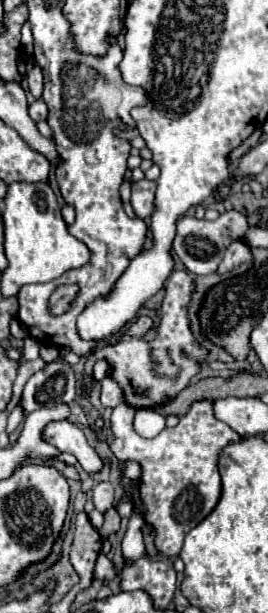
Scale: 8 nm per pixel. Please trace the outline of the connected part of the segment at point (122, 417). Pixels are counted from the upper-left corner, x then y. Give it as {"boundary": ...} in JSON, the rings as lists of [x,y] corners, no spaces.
{"boundary":[[[212,400],[196,402],[190,412],[180,418],[178,426],[164,428],[160,436],[152,440],[134,432],[132,416],[128,416],[128,406],[124,406],[124,402],[114,408],[110,418],[114,432],[110,450],[118,460],[134,460],[140,464],[140,498],[142,504],[146,504],[144,518],[156,530],[156,548],[170,558],[180,554],[186,534],[216,508],[222,492],[218,456],[224,446],[242,440],[228,424],[214,418],[212,406]]]}

